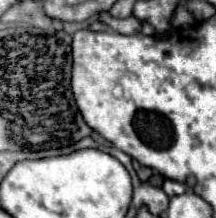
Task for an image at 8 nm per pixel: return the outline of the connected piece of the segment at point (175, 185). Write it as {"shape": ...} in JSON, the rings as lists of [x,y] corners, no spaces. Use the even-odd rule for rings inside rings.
{"shape":[[[165,180],[163,190],[167,192],[167,196],[175,196],[175,194],[185,194],[187,192],[187,184],[177,182],[177,180]]]}

